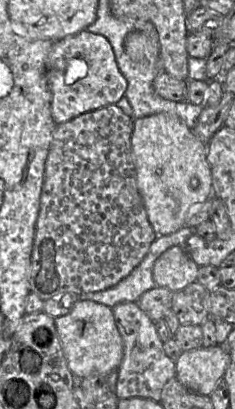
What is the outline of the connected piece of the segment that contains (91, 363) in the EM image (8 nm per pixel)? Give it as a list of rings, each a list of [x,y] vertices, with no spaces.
[[[78,300],[68,314],[54,318],[54,321],[68,367],[74,375],[85,378],[92,373],[109,374],[119,368],[123,341],[110,307]]]

